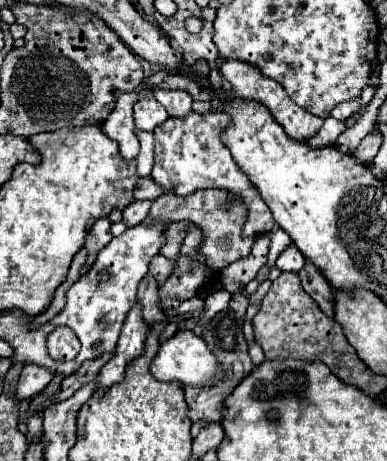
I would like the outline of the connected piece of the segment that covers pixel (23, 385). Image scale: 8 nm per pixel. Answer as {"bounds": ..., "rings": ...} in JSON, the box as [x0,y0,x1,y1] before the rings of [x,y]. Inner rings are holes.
{"bounds":[17,364,53,400],"rings":[[[29,364],[21,370],[19,384],[17,384],[17,400],[31,400],[39,394],[53,378],[53,372],[39,364]]]}

